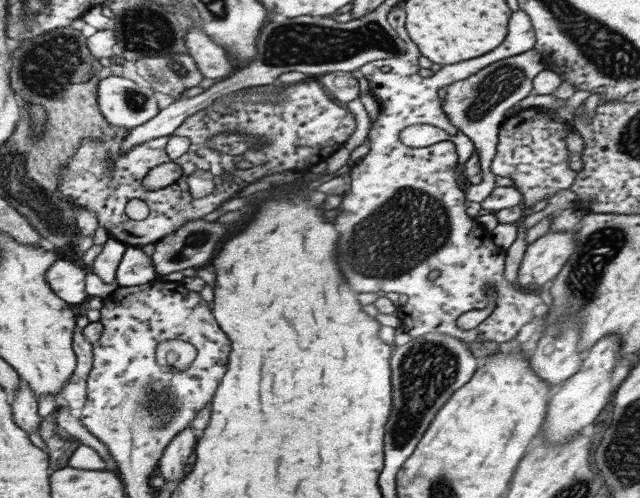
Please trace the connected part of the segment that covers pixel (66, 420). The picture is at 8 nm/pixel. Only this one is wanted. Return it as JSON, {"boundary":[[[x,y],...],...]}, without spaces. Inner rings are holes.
{"boundary":[[[58,400],[58,426],[66,430],[71,437],[77,438],[82,444],[88,445],[92,449],[95,449],[105,461],[107,461],[112,467],[112,470],[116,469],[114,465],[114,459],[109,452],[109,448],[103,442],[101,442],[93,433],[89,432],[89,429],[82,423],[79,413],[73,411],[73,409],[64,400]]]}

